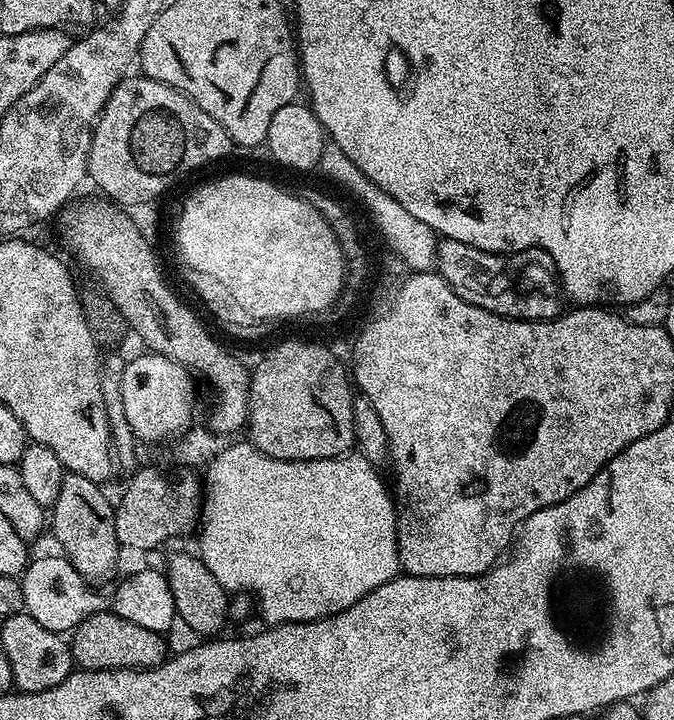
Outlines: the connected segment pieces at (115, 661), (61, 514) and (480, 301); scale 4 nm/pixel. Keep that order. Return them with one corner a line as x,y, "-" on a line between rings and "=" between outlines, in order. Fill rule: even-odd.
98,612
86,617
70,636
72,658
77,669
93,672
103,668
156,668
169,659
168,644
163,635
143,626
134,626
113,612
=
68,472
62,482
62,490
58,490
58,498
50,509
50,532
52,528
60,543
59,551
87,582
106,579
115,570
116,559
122,555
118,534
114,534
116,510
104,490
90,478
=
444,238
436,245
434,268
454,290
454,294
458,294
458,298
482,310
508,316
511,320
553,320
566,308
560,273
556,271
550,254
540,248
501,254
483,252
466,242

